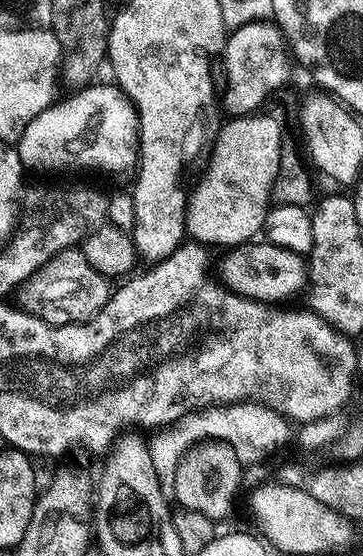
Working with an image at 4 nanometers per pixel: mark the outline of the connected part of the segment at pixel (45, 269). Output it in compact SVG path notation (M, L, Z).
M71 248L60 251L54 258L49 258L17 287L16 293L18 309L42 318L50 326L73 326L88 321L102 311L111 296L112 286L106 275L96 272L96 268L88 264L81 249Z

